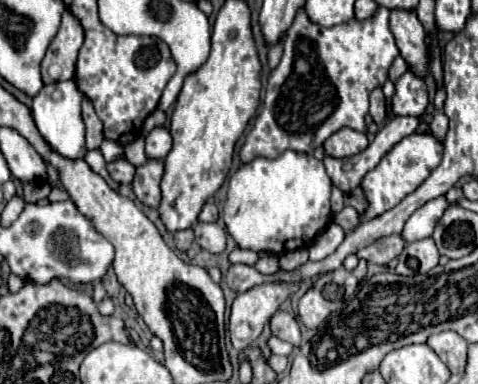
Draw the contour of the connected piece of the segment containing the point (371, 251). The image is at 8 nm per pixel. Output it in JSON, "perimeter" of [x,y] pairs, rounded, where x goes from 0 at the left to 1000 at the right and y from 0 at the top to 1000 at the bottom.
{"perimeter":[[[814,612],[801,622],[789,622],[780,638],[755,648],[747,659],[751,674],[764,674],[768,685],[785,685],[785,690],[810,690],[818,674],[826,674],[847,643],[847,628],[839,622],[839,612]]]}

